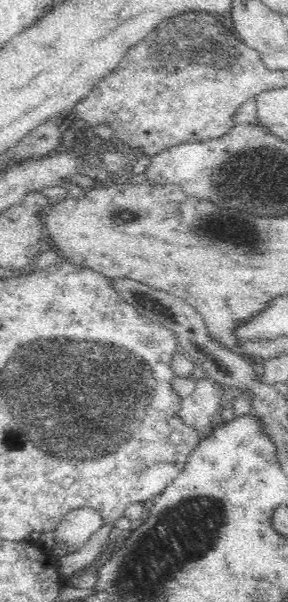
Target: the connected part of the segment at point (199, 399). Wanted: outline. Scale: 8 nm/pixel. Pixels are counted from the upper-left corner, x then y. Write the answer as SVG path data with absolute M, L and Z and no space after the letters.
M210 377L194 380L195 389L181 400L178 414L186 425L200 431L215 424L221 410L220 399L230 392L227 389L220 391Z

